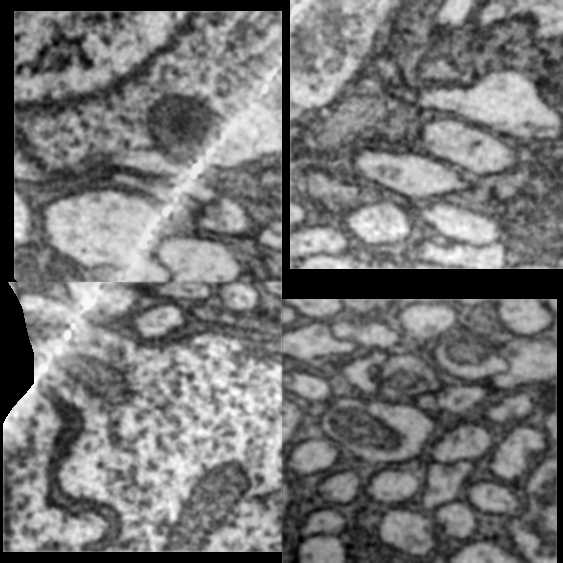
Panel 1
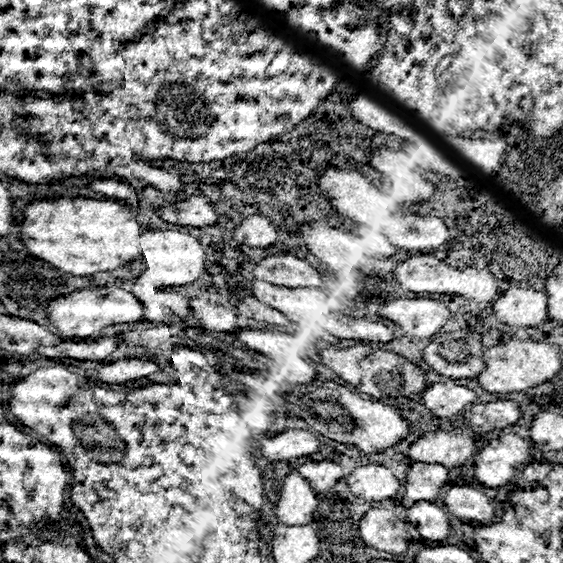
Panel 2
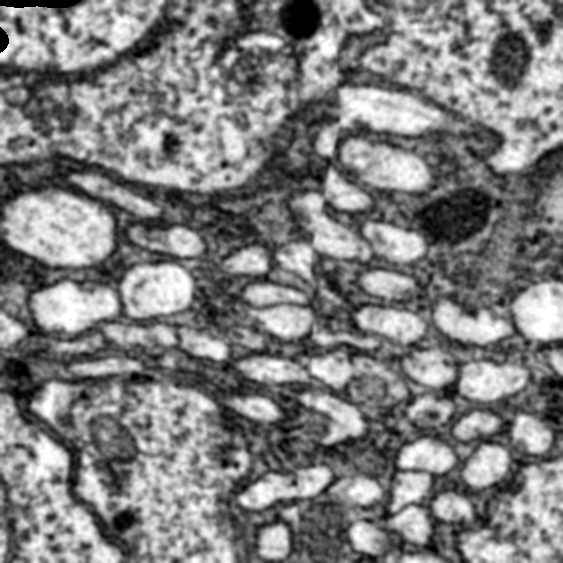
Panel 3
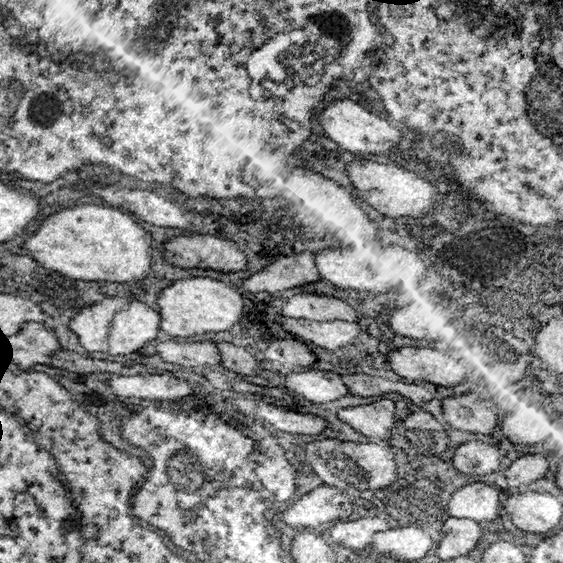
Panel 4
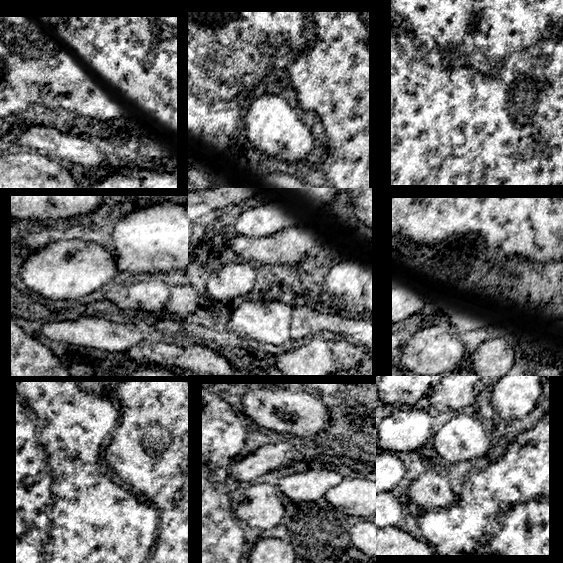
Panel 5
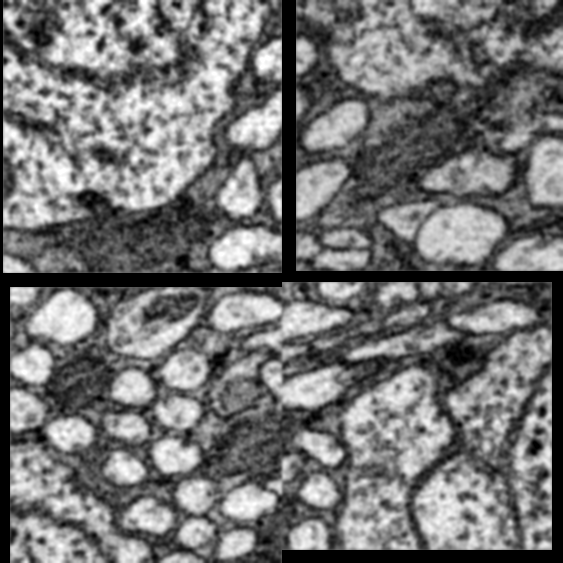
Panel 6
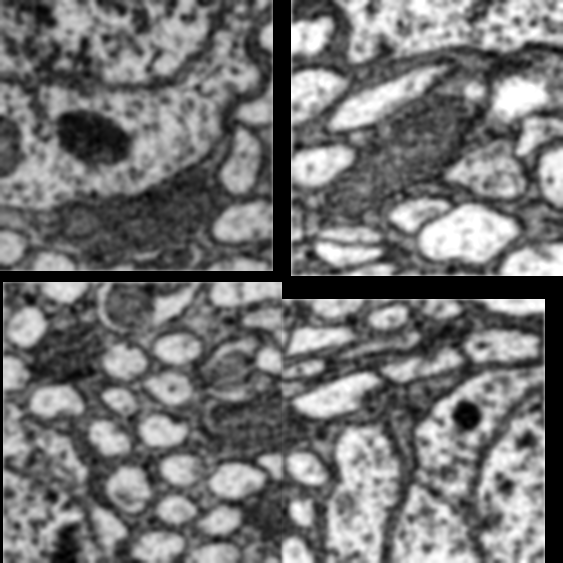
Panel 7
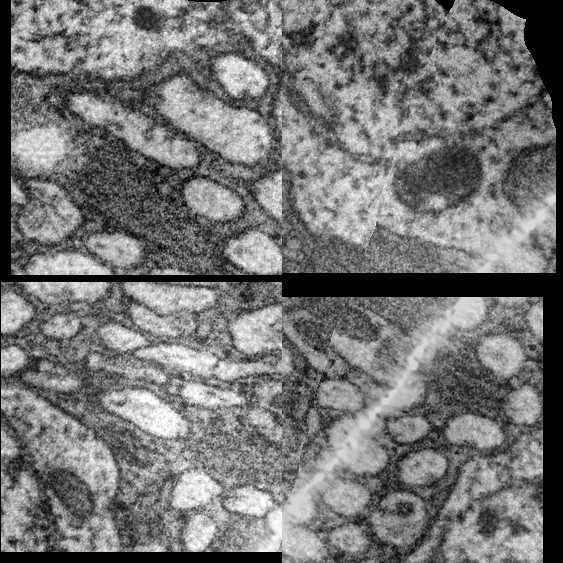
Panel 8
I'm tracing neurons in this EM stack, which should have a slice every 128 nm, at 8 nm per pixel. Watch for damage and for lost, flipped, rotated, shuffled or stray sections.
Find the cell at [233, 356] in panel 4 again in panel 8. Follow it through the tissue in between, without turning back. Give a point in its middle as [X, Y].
[118, 339]

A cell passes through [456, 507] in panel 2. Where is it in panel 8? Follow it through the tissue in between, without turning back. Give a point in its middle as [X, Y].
[401, 519]

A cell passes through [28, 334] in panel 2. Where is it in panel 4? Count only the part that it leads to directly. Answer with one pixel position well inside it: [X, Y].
[34, 346]

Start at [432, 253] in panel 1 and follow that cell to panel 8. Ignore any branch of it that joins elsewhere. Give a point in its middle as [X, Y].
[256, 253]

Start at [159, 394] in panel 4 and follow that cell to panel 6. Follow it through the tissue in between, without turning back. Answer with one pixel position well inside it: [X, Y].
[495, 316]

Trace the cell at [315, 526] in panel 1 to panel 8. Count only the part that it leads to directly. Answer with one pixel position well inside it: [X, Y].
[200, 532]

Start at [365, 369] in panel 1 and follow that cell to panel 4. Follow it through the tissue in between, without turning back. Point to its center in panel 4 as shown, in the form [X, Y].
[374, 420]

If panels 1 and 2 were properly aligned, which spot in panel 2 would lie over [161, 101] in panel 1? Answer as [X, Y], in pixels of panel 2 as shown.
[170, 82]

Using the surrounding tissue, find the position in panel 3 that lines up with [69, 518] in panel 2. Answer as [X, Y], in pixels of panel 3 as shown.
[69, 513]

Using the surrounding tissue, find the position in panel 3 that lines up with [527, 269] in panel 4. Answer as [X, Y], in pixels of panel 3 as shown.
[490, 230]

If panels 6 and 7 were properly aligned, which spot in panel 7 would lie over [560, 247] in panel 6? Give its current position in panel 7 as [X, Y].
[549, 260]

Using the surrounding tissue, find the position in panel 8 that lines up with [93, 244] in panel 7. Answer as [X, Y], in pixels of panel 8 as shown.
[427, 306]

